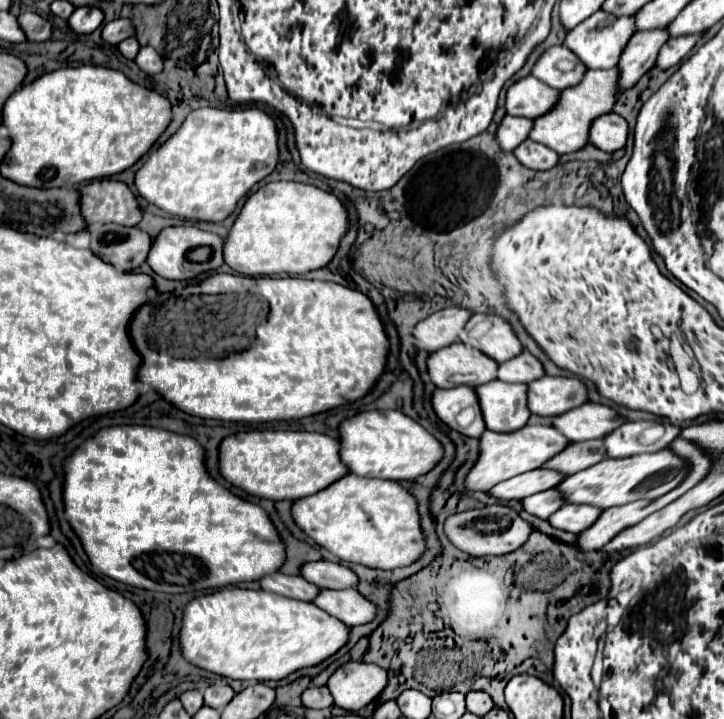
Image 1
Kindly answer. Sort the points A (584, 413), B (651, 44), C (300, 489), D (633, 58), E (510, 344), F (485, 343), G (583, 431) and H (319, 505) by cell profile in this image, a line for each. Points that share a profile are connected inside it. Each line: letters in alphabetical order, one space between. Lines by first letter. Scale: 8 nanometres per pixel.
A G
B D
C
E F
H

